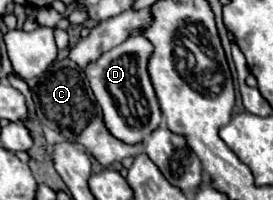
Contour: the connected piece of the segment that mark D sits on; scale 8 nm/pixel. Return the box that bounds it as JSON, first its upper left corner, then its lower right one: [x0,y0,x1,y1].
[84,35,162,143]

